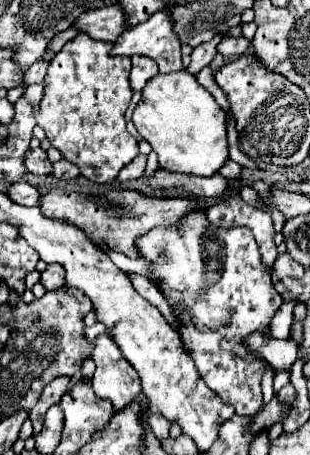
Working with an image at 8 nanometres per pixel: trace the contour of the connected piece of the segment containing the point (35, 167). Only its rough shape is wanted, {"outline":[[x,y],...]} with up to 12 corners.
{"outline":[[42,148],[26,152],[24,166],[38,176],[50,174],[52,164]]}

